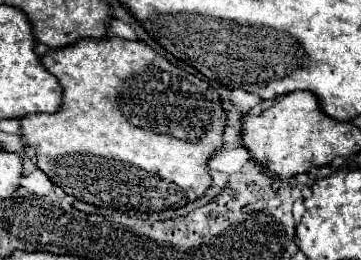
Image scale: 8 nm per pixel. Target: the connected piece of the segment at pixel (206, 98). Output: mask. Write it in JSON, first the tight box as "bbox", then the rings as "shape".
{"bbox":[19,37,225,219],"shape":[[[119,37],[81,39],[81,41],[77,41],[73,45],[67,45],[63,49],[55,49],[55,51],[51,49],[45,55],[41,55],[41,63],[43,63],[43,67],[51,75],[57,77],[57,81],[59,81],[59,85],[63,89],[63,103],[61,103],[59,111],[55,111],[55,113],[37,113],[37,115],[21,117],[19,119],[19,123],[21,123],[21,137],[23,137],[23,141],[29,147],[35,149],[35,163],[37,163],[37,167],[57,187],[61,187],[69,197],[73,197],[71,201],[95,205],[95,207],[99,207],[99,211],[107,211],[107,215],[113,215],[113,217],[125,215],[125,217],[147,219],[147,217],[143,217],[143,195],[157,195],[157,205],[159,205],[159,199],[161,199],[161,205],[165,209],[177,209],[177,207],[187,205],[189,201],[199,199],[207,191],[207,187],[211,187],[207,159],[213,155],[215,149],[219,149],[223,145],[225,113],[223,113],[223,105],[219,101],[219,93],[205,79],[199,79],[199,77],[179,69],[177,65],[169,63],[165,57],[157,55],[151,47],[147,47],[141,41],[127,41],[127,39],[119,39]]]}

